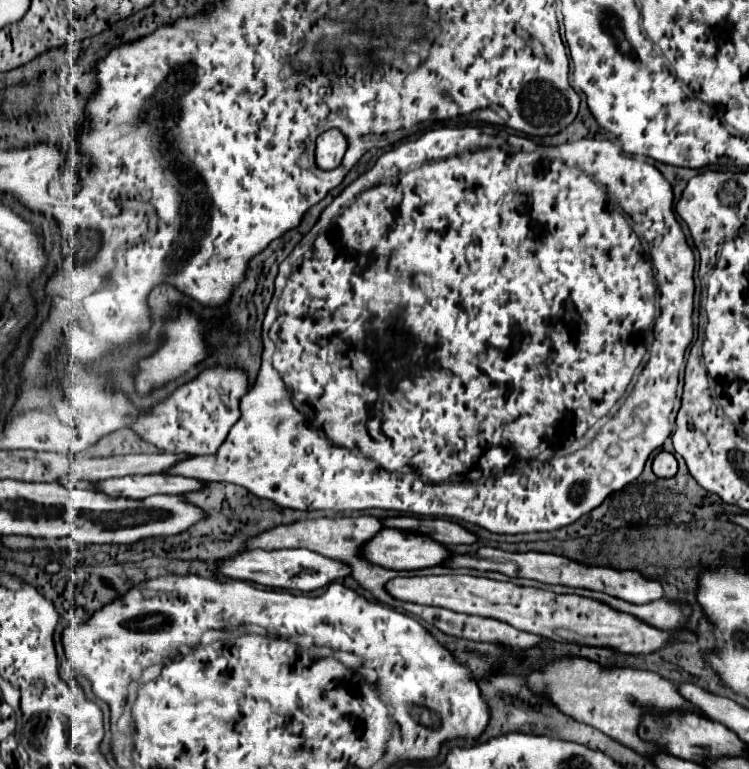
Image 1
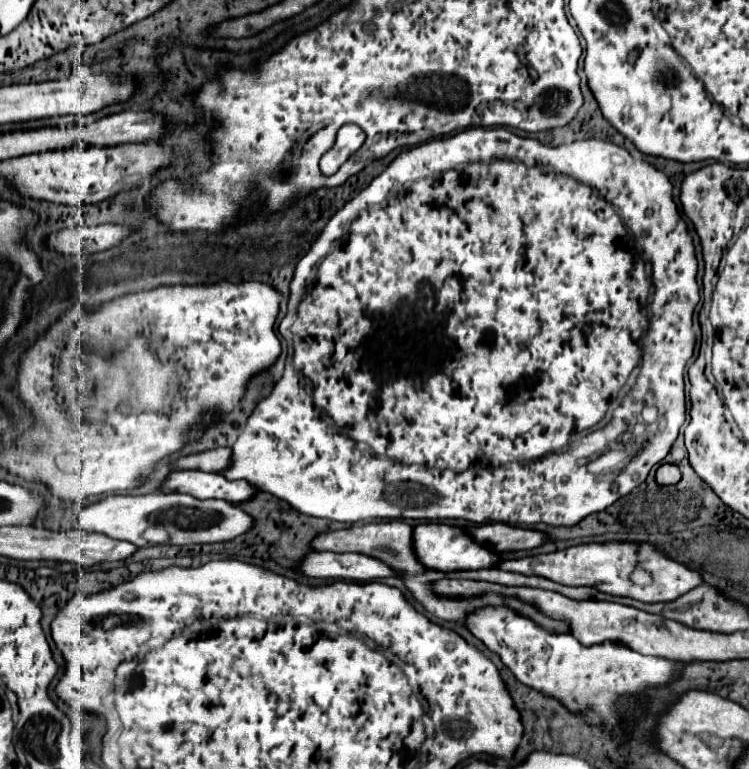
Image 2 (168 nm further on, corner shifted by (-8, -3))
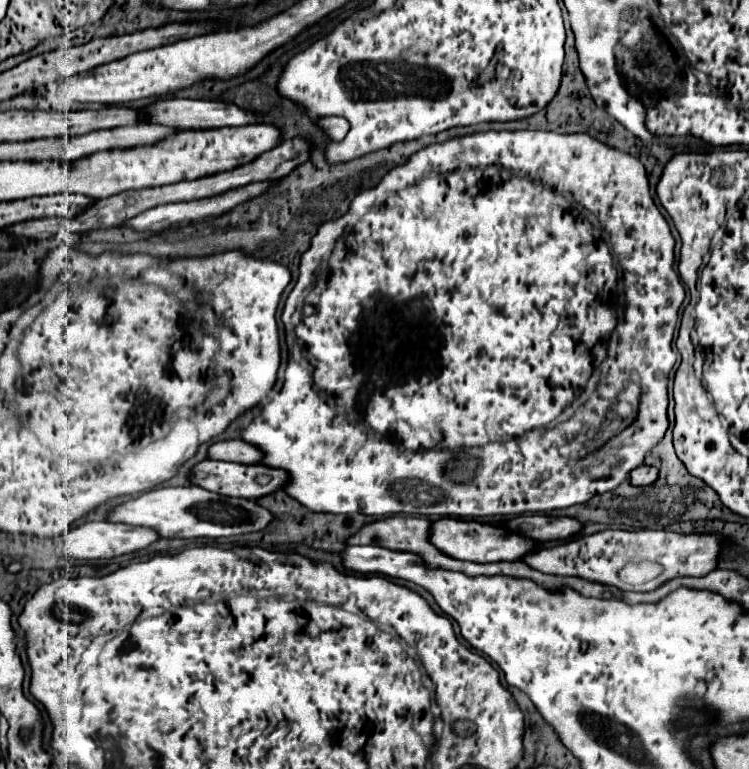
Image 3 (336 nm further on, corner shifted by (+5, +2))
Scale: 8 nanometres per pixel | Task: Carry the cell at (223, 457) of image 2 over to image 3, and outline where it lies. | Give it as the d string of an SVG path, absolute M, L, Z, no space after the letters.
M225 440L209 448L209 458L227 460L227 462L243 462L243 464L261 464L263 452L245 440Z

